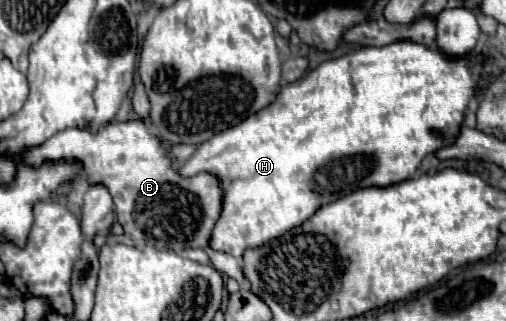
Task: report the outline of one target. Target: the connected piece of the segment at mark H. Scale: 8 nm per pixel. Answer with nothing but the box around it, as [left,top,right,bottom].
[181,40,483,258]

